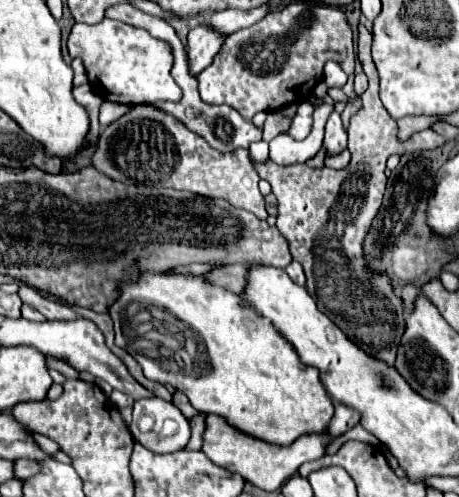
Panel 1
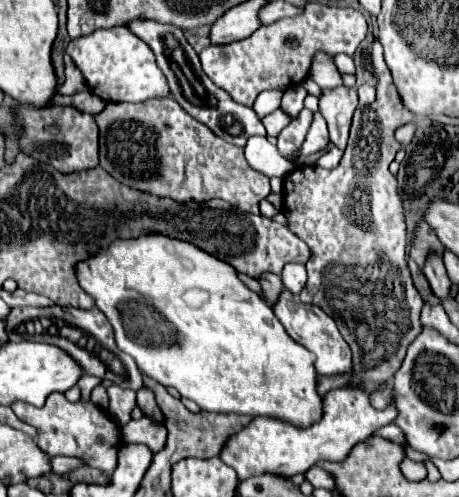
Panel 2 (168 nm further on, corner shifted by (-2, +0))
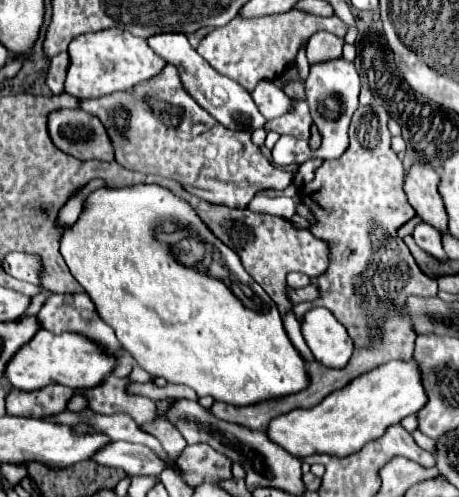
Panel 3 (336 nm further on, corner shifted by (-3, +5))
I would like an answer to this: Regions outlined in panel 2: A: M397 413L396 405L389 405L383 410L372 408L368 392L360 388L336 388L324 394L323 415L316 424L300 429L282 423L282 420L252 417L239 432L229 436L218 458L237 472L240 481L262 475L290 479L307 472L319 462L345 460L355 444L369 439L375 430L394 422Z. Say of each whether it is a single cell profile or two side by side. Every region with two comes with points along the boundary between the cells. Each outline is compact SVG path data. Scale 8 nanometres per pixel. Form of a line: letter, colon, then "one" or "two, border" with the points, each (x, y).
A: one

